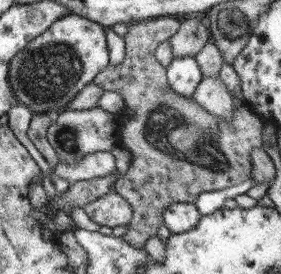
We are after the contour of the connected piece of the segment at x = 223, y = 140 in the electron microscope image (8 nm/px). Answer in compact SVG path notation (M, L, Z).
M174 16L156 17L129 24L127 35L123 37L127 58L119 66L109 64L104 70L100 70L93 81L104 91L117 92L124 99L125 108L119 112L114 146L125 145L132 158L128 171L116 180L112 190L131 204L133 218L126 225L128 233L122 238L136 248L144 247L149 238L159 234L158 230L165 225L163 214L171 204L195 203L200 193L228 188L251 178L252 151L263 146L262 120L246 106L234 108L231 112L231 123L227 123L202 108L193 97L185 97L170 88L166 68L160 65L155 52L160 44L169 40L180 25L180 21Z

